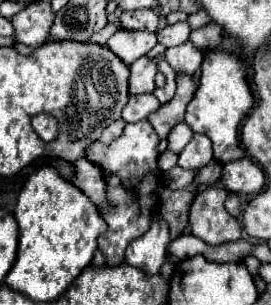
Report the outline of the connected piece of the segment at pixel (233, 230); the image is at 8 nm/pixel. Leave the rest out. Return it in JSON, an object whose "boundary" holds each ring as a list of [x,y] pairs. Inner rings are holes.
{"boundary":[[[209,187],[197,193],[191,207],[191,233],[209,245],[223,245],[241,239],[241,227],[237,219],[231,217],[223,207],[225,197],[227,193],[223,189]]]}

